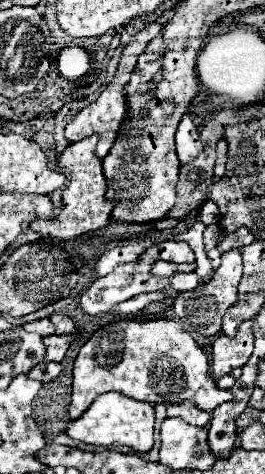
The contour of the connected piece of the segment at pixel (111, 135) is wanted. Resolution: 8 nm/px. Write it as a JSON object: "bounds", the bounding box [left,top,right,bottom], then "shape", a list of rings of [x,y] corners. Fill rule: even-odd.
{"bounds":[65,23,159,159],"shape":[[[149,23],[145,29],[141,29],[137,35],[133,35],[131,43],[123,49],[123,55],[121,55],[121,61],[119,61],[119,67],[117,67],[117,73],[115,73],[113,81],[103,87],[101,95],[99,95],[91,105],[87,105],[85,109],[81,109],[81,111],[67,123],[67,127],[65,127],[65,137],[67,137],[69,141],[81,141],[81,139],[85,139],[85,137],[89,137],[89,135],[93,135],[93,133],[99,133],[101,137],[99,137],[99,143],[97,143],[95,153],[97,153],[97,157],[101,157],[101,159],[109,153],[109,149],[113,147],[113,143],[115,143],[115,139],[117,139],[117,133],[119,133],[119,129],[121,129],[121,125],[123,125],[123,121],[127,119],[127,113],[129,113],[129,95],[125,93],[125,85],[129,83],[129,75],[133,73],[133,69],[135,69],[135,65],[137,65],[137,57],[143,53],[143,49],[147,47],[147,43],[149,43],[153,37],[157,37],[157,33],[159,33],[159,31],[157,31],[157,23]]]}

